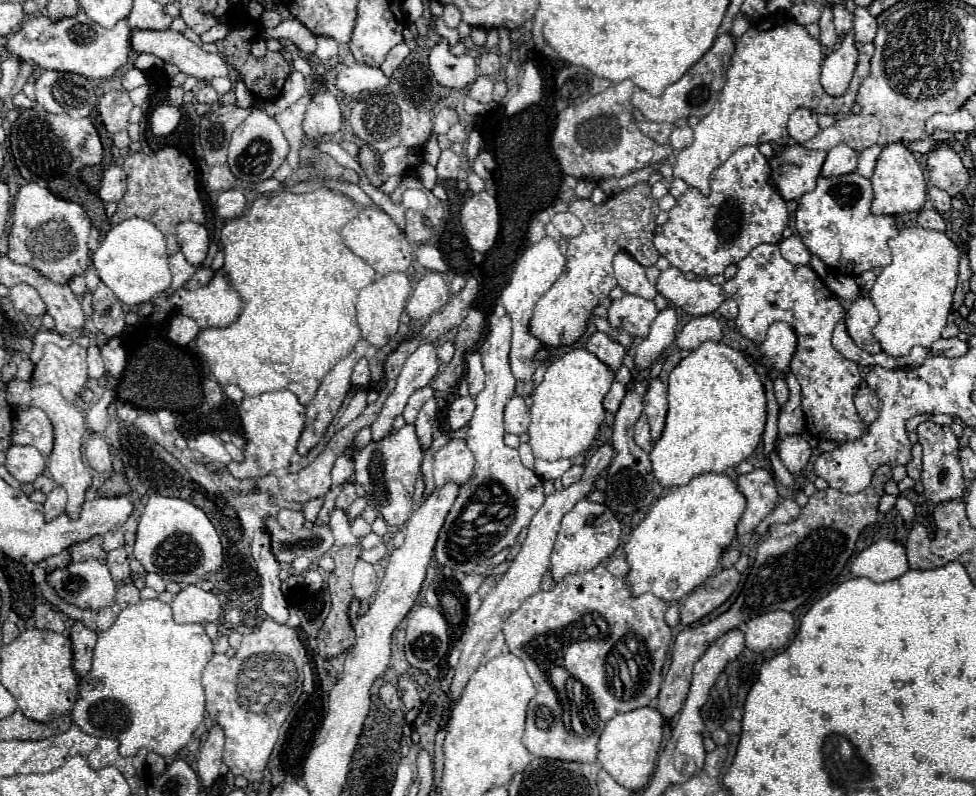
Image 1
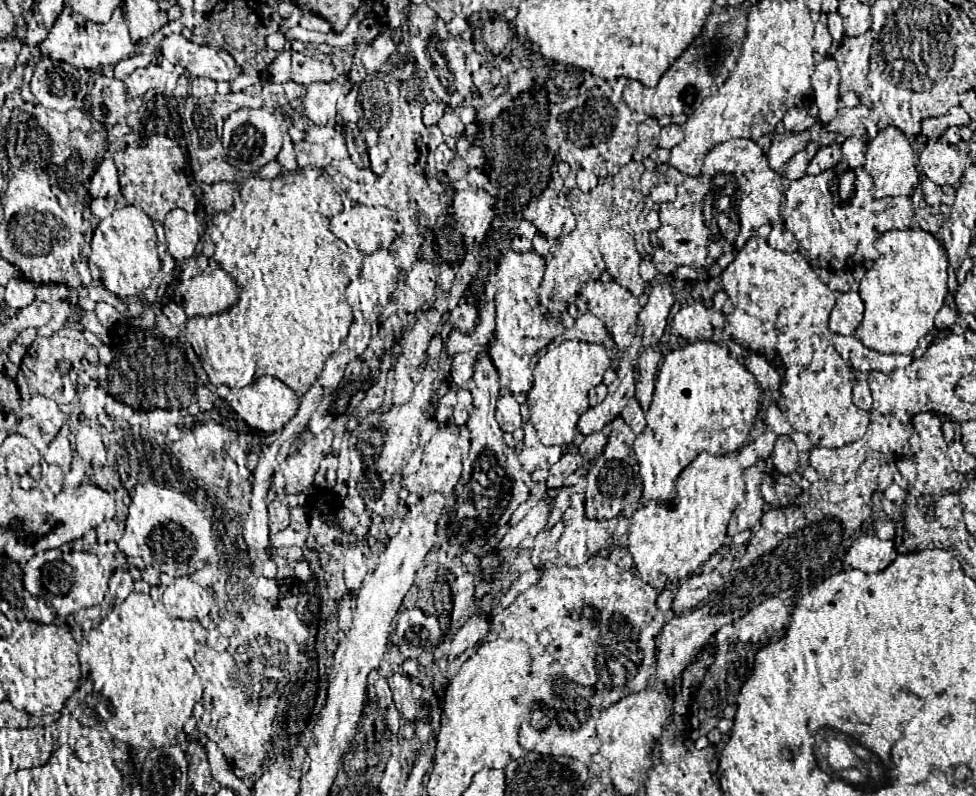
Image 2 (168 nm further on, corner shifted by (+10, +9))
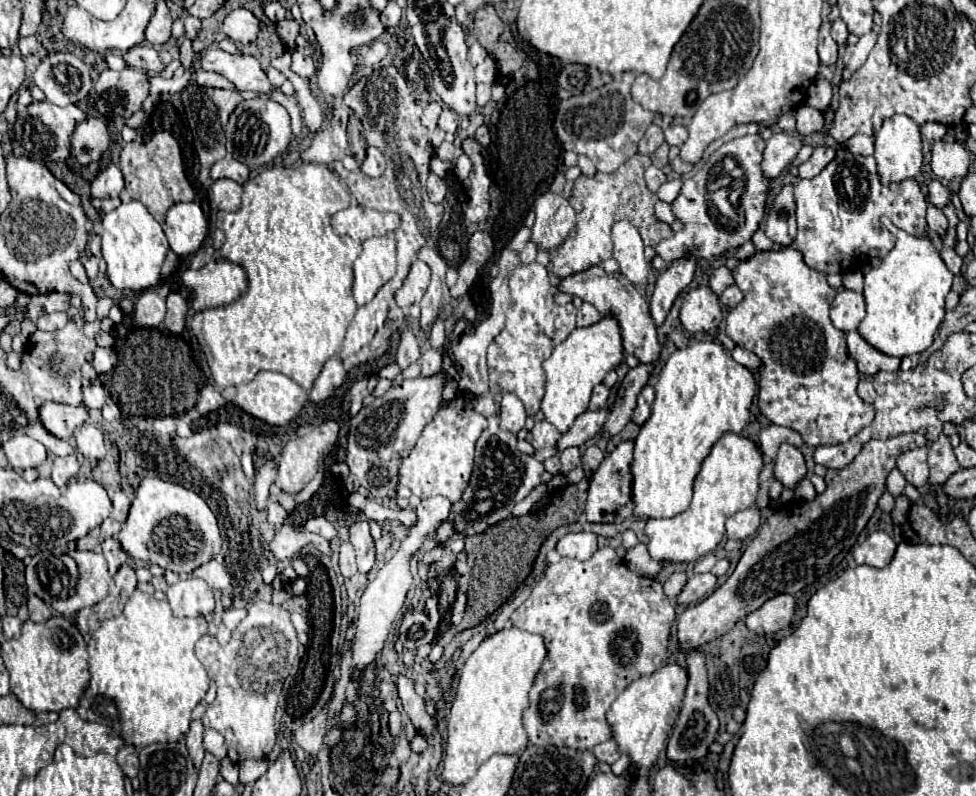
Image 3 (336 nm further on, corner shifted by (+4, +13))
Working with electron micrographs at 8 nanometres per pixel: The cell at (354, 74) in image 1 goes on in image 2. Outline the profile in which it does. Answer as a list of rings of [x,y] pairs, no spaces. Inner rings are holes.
[[[292,51],[290,79],[300,85],[310,85],[310,83],[318,83],[318,81],[342,83],[346,79],[346,75],[348,75],[348,71],[344,67],[338,67],[338,65],[332,65],[330,61],[320,61],[316,57],[308,57],[298,51]]]

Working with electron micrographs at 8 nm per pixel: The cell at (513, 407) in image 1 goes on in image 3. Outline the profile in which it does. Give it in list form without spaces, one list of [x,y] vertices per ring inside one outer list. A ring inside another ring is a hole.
[[[504,393],[500,401],[500,427],[516,435],[524,427],[524,423],[526,413],[522,401],[514,393]]]

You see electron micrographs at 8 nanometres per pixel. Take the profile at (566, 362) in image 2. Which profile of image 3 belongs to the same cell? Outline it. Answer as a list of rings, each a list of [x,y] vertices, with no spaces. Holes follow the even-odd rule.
[[[604,315],[598,323],[588,327],[576,327],[568,335],[568,339],[562,341],[544,361],[546,395],[542,399],[542,411],[546,415],[546,421],[550,421],[560,433],[566,433],[574,419],[588,409],[594,385],[602,383],[604,375],[616,369],[622,357],[622,329],[612,315]]]

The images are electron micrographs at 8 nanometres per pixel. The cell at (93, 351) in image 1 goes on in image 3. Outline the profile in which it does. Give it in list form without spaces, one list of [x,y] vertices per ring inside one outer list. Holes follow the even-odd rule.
[[[98,347],[98,349],[94,351],[94,361],[92,361],[92,365],[94,365],[94,369],[96,369],[98,373],[108,373],[108,371],[114,367],[114,363],[116,363],[116,353],[114,353],[114,349]]]

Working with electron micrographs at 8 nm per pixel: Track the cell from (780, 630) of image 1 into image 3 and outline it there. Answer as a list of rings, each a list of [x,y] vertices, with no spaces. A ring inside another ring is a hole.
[[[788,593],[776,595],[774,599],[768,599],[758,611],[752,611],[746,617],[746,627],[760,635],[776,633],[792,623],[794,609],[796,609],[796,601],[792,595]]]

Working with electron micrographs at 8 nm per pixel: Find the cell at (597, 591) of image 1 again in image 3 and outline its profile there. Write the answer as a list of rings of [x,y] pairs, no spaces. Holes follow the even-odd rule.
[[[602,547],[588,561],[562,557],[560,561],[550,563],[538,585],[534,585],[530,597],[512,613],[510,619],[516,627],[542,635],[548,649],[530,691],[530,707],[522,717],[530,743],[584,751],[612,737],[606,711],[618,693],[622,693],[634,679],[650,675],[668,663],[670,629],[674,625],[676,611],[656,579],[638,577],[626,567],[612,547]]]

